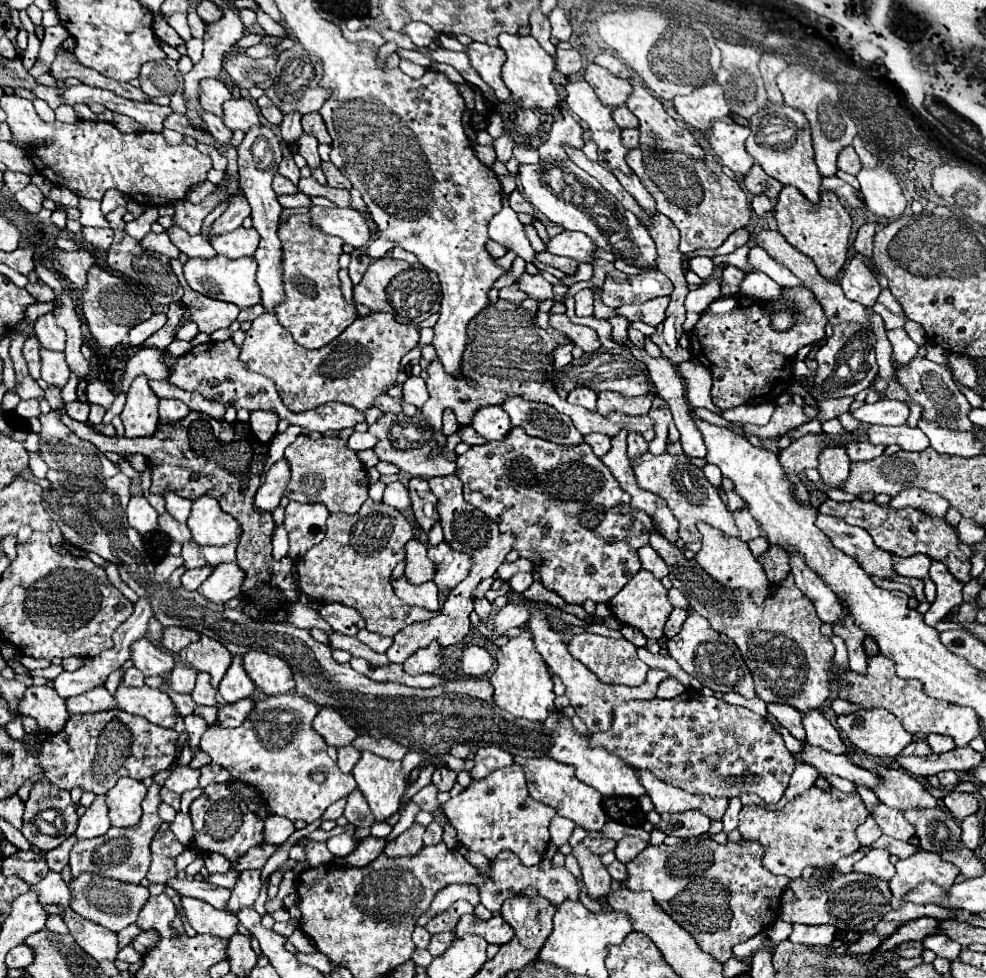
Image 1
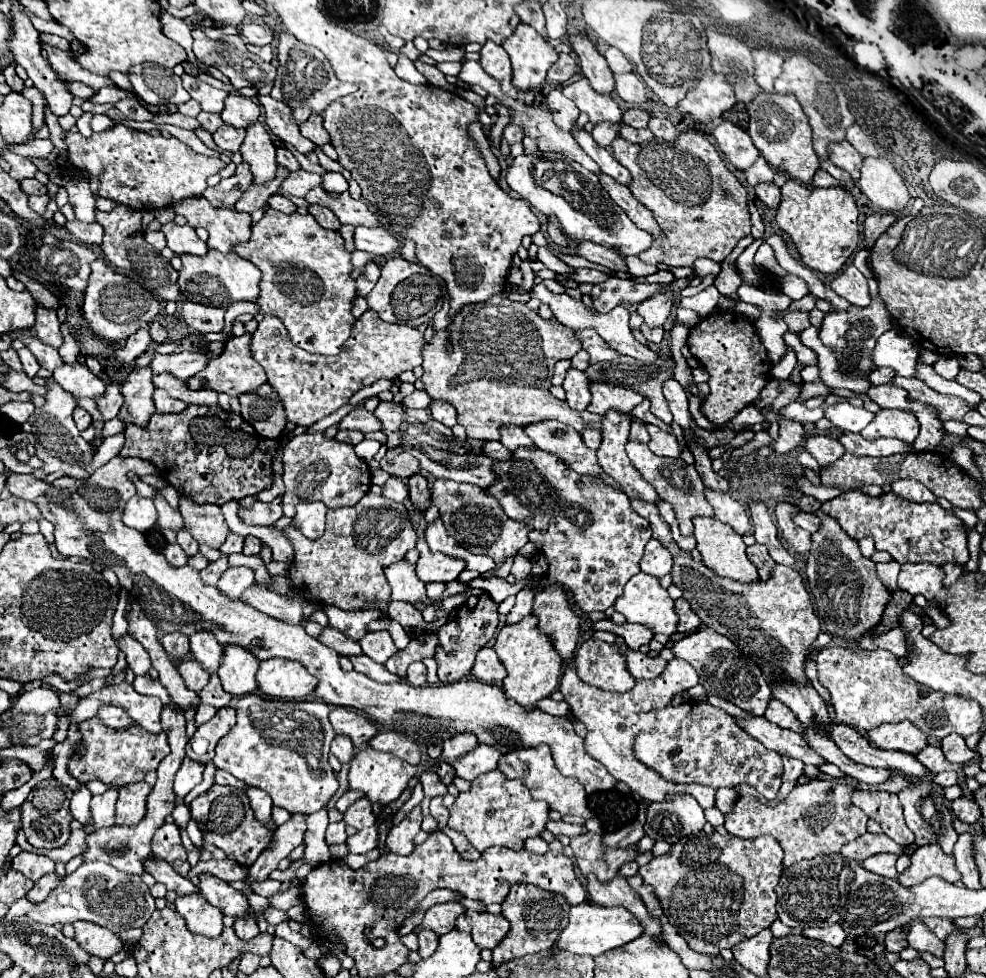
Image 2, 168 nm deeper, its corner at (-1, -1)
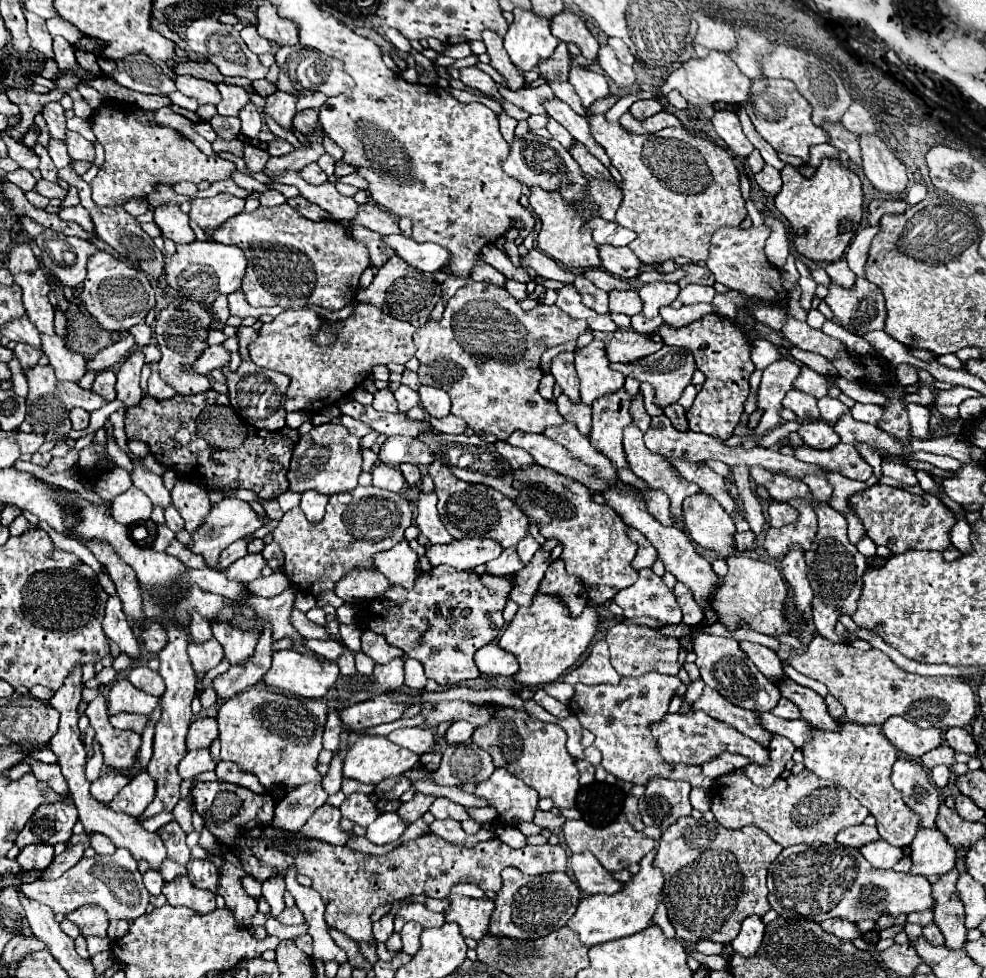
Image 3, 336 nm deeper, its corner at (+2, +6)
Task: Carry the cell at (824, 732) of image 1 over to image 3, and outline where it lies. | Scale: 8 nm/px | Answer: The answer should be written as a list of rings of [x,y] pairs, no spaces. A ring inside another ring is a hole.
[[[740,642],[740,648],[746,652],[746,656],[758,666],[758,670],[772,682],[778,686],[780,680],[786,678],[784,670],[782,670],[782,660],[778,658],[778,654],[766,646],[760,644],[752,644],[752,642]]]

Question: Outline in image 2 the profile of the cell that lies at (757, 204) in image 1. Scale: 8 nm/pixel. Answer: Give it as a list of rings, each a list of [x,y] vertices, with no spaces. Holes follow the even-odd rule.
[[[759,183],[755,187],[757,191],[757,197],[767,205],[767,207],[777,207],[779,201],[781,201],[781,189],[775,185],[775,183]]]

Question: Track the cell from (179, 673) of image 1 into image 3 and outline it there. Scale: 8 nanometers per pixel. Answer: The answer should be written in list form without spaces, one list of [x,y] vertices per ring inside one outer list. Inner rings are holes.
[[[214,638],[210,642],[204,644],[188,644],[188,656],[192,660],[192,668],[198,674],[206,674],[208,670],[212,670],[214,666],[218,666],[222,662],[222,646],[218,646],[218,642],[214,642]]]

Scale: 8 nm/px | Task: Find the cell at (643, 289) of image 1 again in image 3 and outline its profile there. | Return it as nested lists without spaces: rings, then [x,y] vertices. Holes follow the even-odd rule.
[[[576,276],[574,286],[576,286],[576,290],[582,294],[584,306],[596,310],[598,314],[608,312],[608,294],[606,294],[604,290],[600,290],[600,288],[594,286],[594,284],[590,284],[584,276]]]

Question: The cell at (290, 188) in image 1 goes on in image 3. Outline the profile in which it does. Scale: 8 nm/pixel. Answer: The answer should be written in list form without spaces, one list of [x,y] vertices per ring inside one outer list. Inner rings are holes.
[[[308,164],[300,170],[300,176],[308,182],[308,184],[324,184],[328,180],[328,176],[318,168],[318,164]]]

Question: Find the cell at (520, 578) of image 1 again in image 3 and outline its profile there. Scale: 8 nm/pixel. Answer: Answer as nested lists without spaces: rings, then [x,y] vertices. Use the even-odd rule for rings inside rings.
[[[528,534],[526,538],[522,538],[522,540],[518,542],[518,546],[516,546],[522,564],[528,564],[528,562],[534,558],[534,554],[538,552],[538,548],[540,548],[540,544],[538,544],[530,534]]]

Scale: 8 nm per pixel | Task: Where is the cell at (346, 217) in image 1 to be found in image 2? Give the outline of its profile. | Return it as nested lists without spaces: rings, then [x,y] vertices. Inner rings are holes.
[[[357,227],[355,229],[355,247],[361,251],[369,251],[373,255],[391,255],[391,253],[399,251],[401,241],[383,227],[379,227],[379,229]]]

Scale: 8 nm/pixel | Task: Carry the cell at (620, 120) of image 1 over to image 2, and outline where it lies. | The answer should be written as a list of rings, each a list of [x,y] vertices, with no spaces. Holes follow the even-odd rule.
[[[629,109],[629,111],[623,113],[623,123],[625,123],[625,125],[631,125],[631,127],[635,127],[635,129],[647,127],[649,119],[651,119],[651,113],[647,113],[647,111],[643,111],[643,109]]]

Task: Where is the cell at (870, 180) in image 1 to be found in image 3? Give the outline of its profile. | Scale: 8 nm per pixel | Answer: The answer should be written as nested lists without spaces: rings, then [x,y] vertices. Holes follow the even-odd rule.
[[[860,136],[862,168],[872,186],[884,194],[902,194],[908,178],[904,164],[886,148],[878,136]]]

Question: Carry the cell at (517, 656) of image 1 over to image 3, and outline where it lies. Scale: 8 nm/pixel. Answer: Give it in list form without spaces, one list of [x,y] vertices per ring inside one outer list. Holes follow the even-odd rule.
[[[536,594],[530,606],[518,608],[512,622],[498,638],[498,646],[518,658],[520,670],[518,674],[514,674],[514,680],[518,684],[528,688],[544,686],[558,680],[564,670],[568,670],[580,658],[580,654],[594,638],[596,622],[598,614],[590,606],[586,606],[586,610],[578,618],[568,618],[562,602],[558,602],[554,596]]]

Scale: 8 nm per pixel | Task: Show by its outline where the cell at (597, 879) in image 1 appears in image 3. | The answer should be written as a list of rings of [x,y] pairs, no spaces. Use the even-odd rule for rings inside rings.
[[[618,816],[612,824],[604,826],[604,828],[594,828],[590,826],[586,820],[566,820],[564,828],[564,840],[566,840],[566,846],[572,854],[582,854],[582,852],[592,852],[598,862],[610,870],[610,872],[616,872],[616,870],[622,870],[622,868],[628,868],[630,864],[636,864],[642,860],[642,856],[646,856],[652,848],[656,848],[656,840],[648,838],[644,832],[636,832],[624,816]]]

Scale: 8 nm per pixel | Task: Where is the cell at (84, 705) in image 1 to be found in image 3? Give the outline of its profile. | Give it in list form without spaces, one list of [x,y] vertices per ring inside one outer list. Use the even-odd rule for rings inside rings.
[[[120,712],[120,714],[112,714],[108,716],[110,718],[110,724],[114,728],[120,728],[120,730],[132,730],[132,732],[142,732],[144,724],[148,718],[142,718],[140,714],[126,714],[126,712]]]

